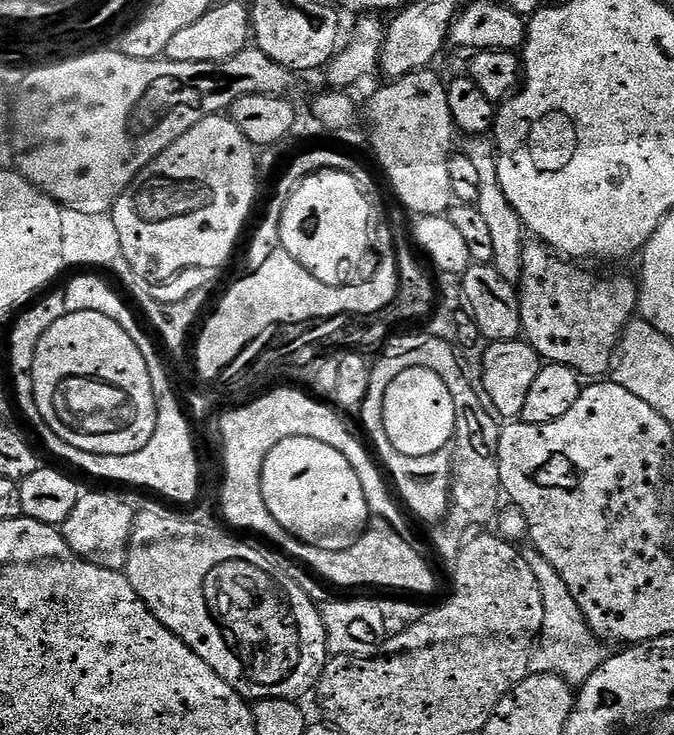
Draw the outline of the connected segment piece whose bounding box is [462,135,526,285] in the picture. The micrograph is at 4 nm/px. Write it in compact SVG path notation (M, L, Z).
M491 135L464 136L462 142L464 142L462 155L470 158L470 163L478 169L478 198L475 205L478 214L482 214L483 220L486 221L486 227L490 229L490 242L494 245L494 258L491 265L498 270L498 274L502 274L502 278L506 278L506 282L519 285L526 229L509 199L506 198L502 184L499 182L497 146Z

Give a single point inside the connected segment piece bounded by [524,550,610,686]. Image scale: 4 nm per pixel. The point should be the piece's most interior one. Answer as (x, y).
(567, 647)

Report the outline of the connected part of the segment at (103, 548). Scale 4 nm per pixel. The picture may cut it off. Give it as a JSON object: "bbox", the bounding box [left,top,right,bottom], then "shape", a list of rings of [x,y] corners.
{"bbox":[62,492,136,572],"shape":[[[88,492],[80,497],[78,506],[70,510],[70,518],[62,525],[66,546],[78,558],[106,570],[124,572],[128,561],[128,547],[132,537],[132,527],[136,521],[136,512],[120,496],[112,492]]]}

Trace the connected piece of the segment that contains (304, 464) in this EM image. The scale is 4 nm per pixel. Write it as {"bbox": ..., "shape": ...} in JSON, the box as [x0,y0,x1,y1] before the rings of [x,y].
{"bbox":[262,438,370,550],"shape":[[[286,438],[270,450],[262,466],[262,498],[291,536],[322,550],[346,550],[370,519],[368,494],[354,466],[334,446],[314,438]]]}

